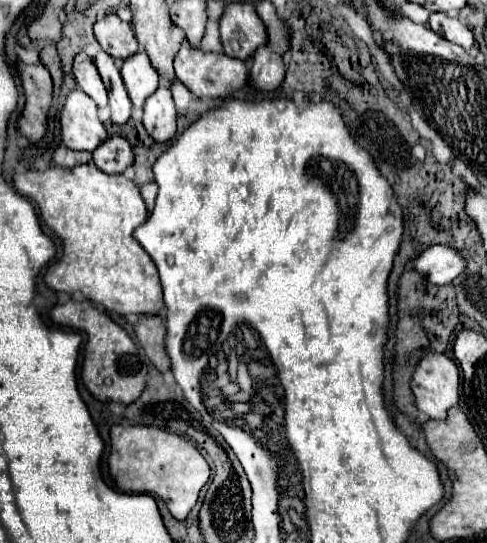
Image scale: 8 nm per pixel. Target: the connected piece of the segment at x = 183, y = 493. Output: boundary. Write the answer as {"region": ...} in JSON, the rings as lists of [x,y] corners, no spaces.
{"region":[[[114,425],[110,435],[112,451],[108,463],[116,487],[126,493],[158,495],[174,517],[184,519],[196,505],[200,489],[210,479],[210,467],[200,451],[190,441],[152,425]]]}

